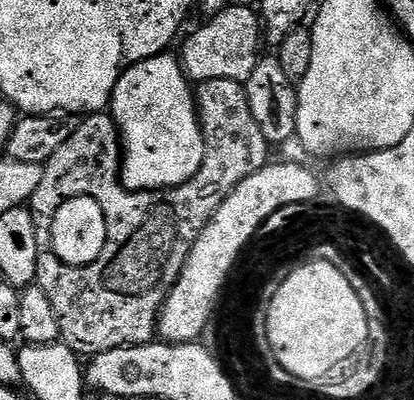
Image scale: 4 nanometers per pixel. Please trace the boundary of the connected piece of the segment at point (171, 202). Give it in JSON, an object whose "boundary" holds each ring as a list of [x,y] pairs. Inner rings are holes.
{"boundary":[[[207,80],[196,87],[195,97],[197,119],[201,122],[201,131],[205,133],[205,155],[199,172],[195,172],[195,176],[191,176],[191,180],[183,184],[171,186],[168,190],[129,190],[125,187],[121,183],[121,133],[109,112],[84,115],[67,144],[63,144],[63,148],[59,148],[59,152],[55,152],[55,156],[44,163],[43,180],[39,180],[39,188],[35,188],[27,203],[27,209],[33,214],[37,242],[42,246],[36,285],[47,292],[47,300],[51,300],[51,308],[59,319],[61,341],[78,356],[102,354],[124,346],[146,346],[148,342],[154,341],[157,319],[161,316],[165,298],[179,280],[195,240],[203,232],[211,216],[215,216],[219,204],[223,204],[223,200],[231,196],[233,189],[270,161],[271,143],[263,136],[263,131],[251,113],[251,104],[247,104],[247,92],[242,83],[235,80]],[[92,174],[101,174],[101,194],[99,193],[97,203],[107,216],[107,244],[103,252],[99,252],[99,260],[95,260],[95,264],[68,266],[49,248],[51,224],[55,220],[55,212],[65,203],[66,198],[86,193],[85,178]]]}

